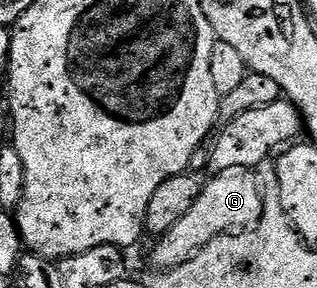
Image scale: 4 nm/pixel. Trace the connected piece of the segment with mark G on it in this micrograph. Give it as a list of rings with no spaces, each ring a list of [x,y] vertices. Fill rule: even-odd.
[[[228,169],[224,173],[216,173],[213,181],[209,185],[205,184],[200,190],[198,199],[170,231],[166,231],[159,238],[160,241],[152,249],[152,261],[157,270],[172,269],[175,265],[181,265],[188,258],[193,257],[199,249],[206,247],[216,237],[231,235],[237,231],[247,231],[253,228],[260,221],[260,216],[264,214],[264,195],[261,182],[256,182],[257,174],[250,169]]]

